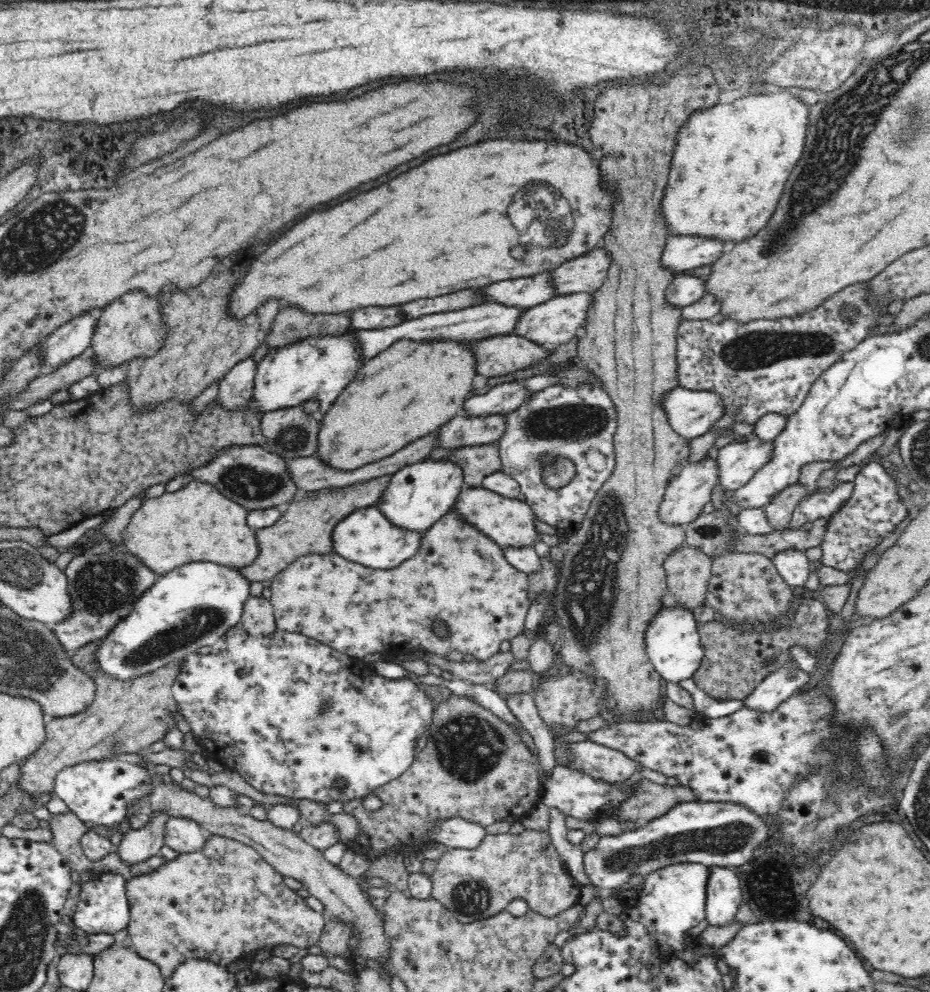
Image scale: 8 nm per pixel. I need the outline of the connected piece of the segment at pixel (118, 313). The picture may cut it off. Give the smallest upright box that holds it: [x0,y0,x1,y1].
[91,292,166,368]

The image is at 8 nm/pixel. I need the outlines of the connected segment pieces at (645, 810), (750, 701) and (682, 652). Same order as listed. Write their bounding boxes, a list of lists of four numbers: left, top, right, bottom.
[[612,777,696,826],[742,663,808,712],[646,608,704,685]]

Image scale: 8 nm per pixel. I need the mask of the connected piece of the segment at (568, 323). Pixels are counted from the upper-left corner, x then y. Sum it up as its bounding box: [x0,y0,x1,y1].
[511,293,592,347]

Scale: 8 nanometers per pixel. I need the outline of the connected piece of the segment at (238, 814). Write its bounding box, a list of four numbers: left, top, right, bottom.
[127,771,396,975]

